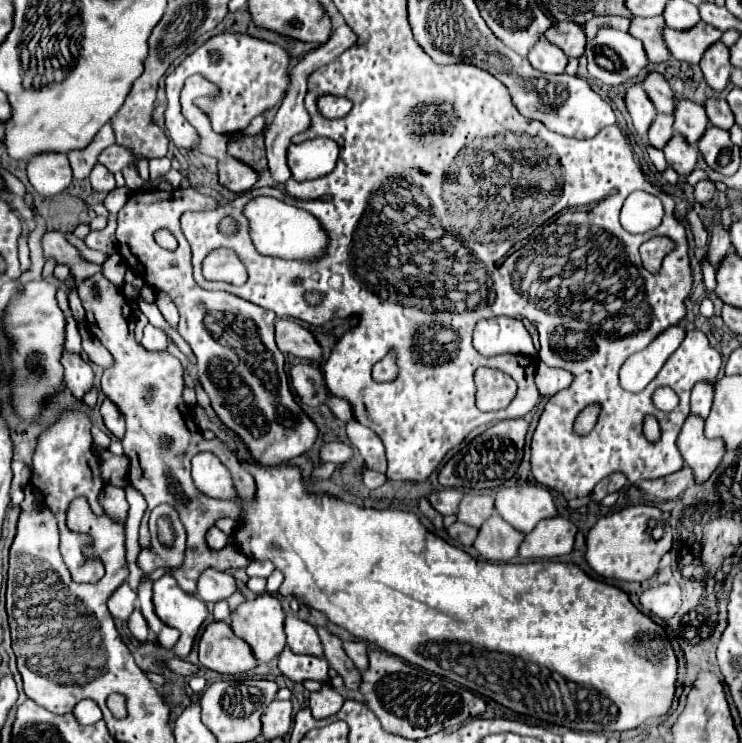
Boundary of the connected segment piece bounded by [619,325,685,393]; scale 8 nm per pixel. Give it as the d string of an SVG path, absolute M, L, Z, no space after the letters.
M675 325L665 329L649 347L631 355L623 363L619 373L621 387L633 393L639 393L643 387L647 387L655 379L659 369L665 365L665 361L671 357L671 353L677 351L683 339L685 339L685 329Z

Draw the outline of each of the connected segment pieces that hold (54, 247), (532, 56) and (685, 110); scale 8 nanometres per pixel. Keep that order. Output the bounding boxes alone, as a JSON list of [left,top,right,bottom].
[[41,231,101,281],[527,37,567,75],[675,99,707,145]]

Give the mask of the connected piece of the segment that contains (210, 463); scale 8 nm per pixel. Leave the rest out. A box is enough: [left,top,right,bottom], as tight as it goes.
[193,453,237,499]

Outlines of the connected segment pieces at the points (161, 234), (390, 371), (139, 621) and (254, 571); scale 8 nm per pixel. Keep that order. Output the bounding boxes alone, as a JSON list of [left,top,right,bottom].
[[155,229,177,250],[373,357,397,381],[129,609,149,645],[247,561,275,577]]

